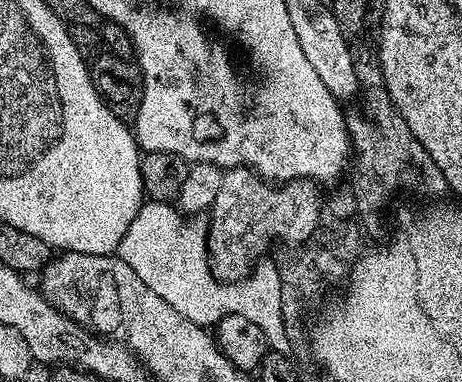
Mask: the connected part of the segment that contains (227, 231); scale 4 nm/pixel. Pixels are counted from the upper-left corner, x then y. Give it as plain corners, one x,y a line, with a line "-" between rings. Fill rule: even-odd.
246,167
224,171
221,190
217,190
217,198
210,206
207,242
213,246
214,263
232,272
232,277
239,278
250,272
256,261
268,255
272,246
279,243
304,245
316,235
320,189
314,183
284,183
275,200
275,208
266,187
270,188

